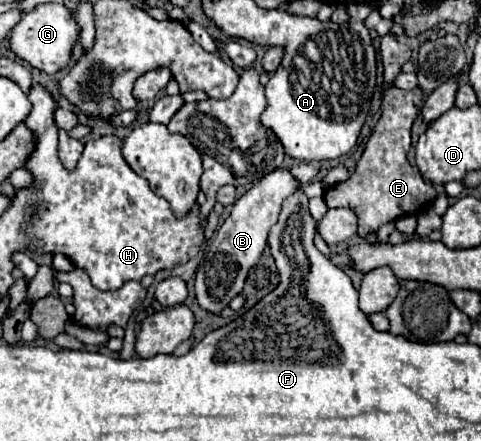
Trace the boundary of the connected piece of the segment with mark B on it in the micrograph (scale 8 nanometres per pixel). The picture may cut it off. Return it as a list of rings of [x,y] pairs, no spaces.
[[[279,167],[273,173],[267,173],[261,181],[257,181],[231,209],[229,217],[217,229],[217,235],[209,247],[205,263],[197,269],[195,279],[195,295],[203,309],[221,313],[229,305],[229,301],[241,293],[243,281],[249,269],[261,257],[267,245],[267,233],[277,223],[283,201],[299,189],[299,181],[291,175],[289,169]]]

